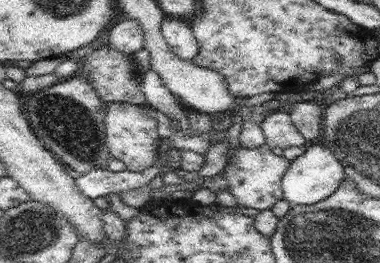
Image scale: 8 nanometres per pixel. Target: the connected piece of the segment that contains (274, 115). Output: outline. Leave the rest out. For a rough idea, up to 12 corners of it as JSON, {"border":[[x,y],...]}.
{"border":[[287,108],[261,122],[265,146],[285,150],[307,140],[293,126]]}

